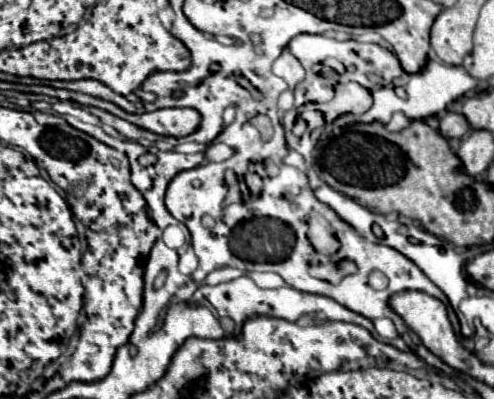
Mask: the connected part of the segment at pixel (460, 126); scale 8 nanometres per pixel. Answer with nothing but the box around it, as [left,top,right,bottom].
[440,113,470,139]

